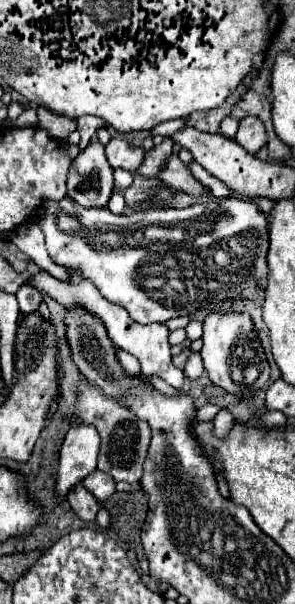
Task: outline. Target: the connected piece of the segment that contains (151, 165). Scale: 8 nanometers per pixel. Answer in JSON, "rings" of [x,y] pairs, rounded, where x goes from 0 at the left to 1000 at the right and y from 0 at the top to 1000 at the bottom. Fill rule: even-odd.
{"rings":[[[559,228],[539,242],[498,248],[485,272],[464,278],[464,288],[492,291],[492,295],[532,295],[532,288],[559,278],[559,268],[580,255],[580,245],[586,245],[586,235],[573,235],[573,228]]]}

